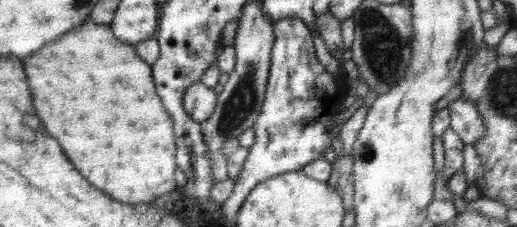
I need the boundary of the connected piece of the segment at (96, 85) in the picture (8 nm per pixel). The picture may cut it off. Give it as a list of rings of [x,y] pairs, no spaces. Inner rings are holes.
[[[90,18],[80,26],[75,27],[75,29],[70,29],[70,32],[64,33],[61,37],[58,37],[58,40],[54,39],[46,43],[44,47],[40,47],[36,53],[28,55],[28,57],[24,59],[24,73],[26,73],[26,77],[28,77],[32,101],[34,101],[34,107],[36,107],[36,111],[38,111],[38,117],[40,117],[42,125],[46,127],[46,131],[48,131],[54,139],[58,139],[58,143],[64,147],[66,157],[70,157],[70,161],[72,161],[74,167],[82,173],[82,177],[86,177],[92,185],[96,185],[98,189],[102,189],[104,193],[108,193],[110,197],[122,203],[154,203],[156,198],[162,195],[163,197],[165,194],[173,195],[175,189],[178,187],[174,177],[174,172],[176,172],[178,165],[175,162],[176,140],[173,135],[174,123],[172,117],[170,117],[170,114],[166,111],[162,99],[160,99],[158,92],[156,92],[155,84],[152,80],[153,74],[151,73],[151,65],[138,56],[136,50],[134,50],[134,45],[118,41],[113,35],[110,25],[99,25]]]

